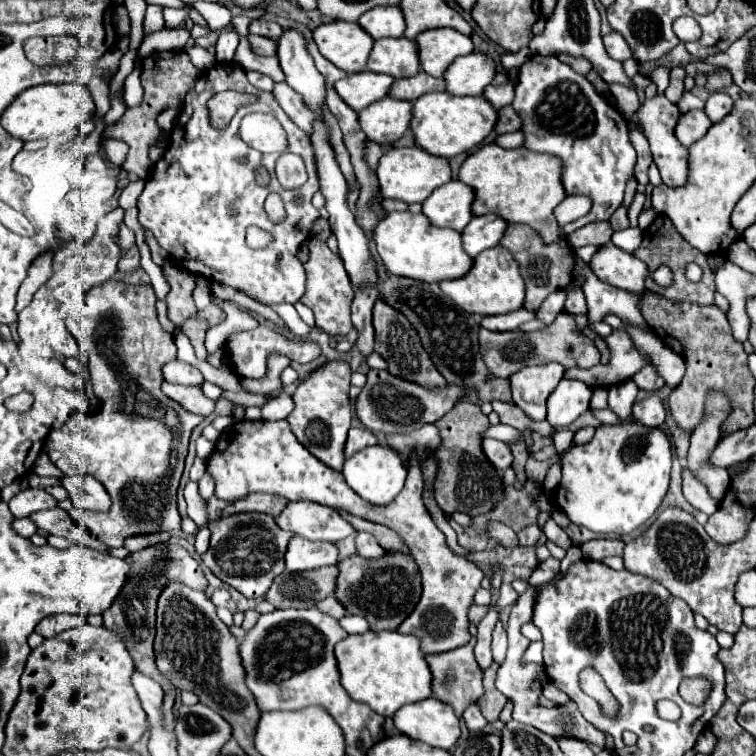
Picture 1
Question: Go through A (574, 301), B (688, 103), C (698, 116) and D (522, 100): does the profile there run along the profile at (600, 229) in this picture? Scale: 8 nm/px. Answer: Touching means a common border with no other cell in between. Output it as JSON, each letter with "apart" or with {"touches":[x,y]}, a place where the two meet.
{"A":"apart","B":"apart","C":"apart","D":{"touches":[587,224]}}

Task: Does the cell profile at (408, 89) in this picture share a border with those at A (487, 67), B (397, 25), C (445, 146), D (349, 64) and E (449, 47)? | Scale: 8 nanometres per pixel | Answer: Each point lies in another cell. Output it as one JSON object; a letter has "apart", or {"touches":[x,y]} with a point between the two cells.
{"A":{"touches":[444,84]},"B":"apart","C":{"touches":[426,94]},"D":"apart","E":{"touches":[430,74]}}

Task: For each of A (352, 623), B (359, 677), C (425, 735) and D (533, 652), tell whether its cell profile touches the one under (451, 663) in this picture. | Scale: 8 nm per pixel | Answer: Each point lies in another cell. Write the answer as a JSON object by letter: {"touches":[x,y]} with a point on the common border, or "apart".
{"A":"apart","B":{"touches":[430,673]},"C":{"touches":[446,704]},"D":"apart"}

